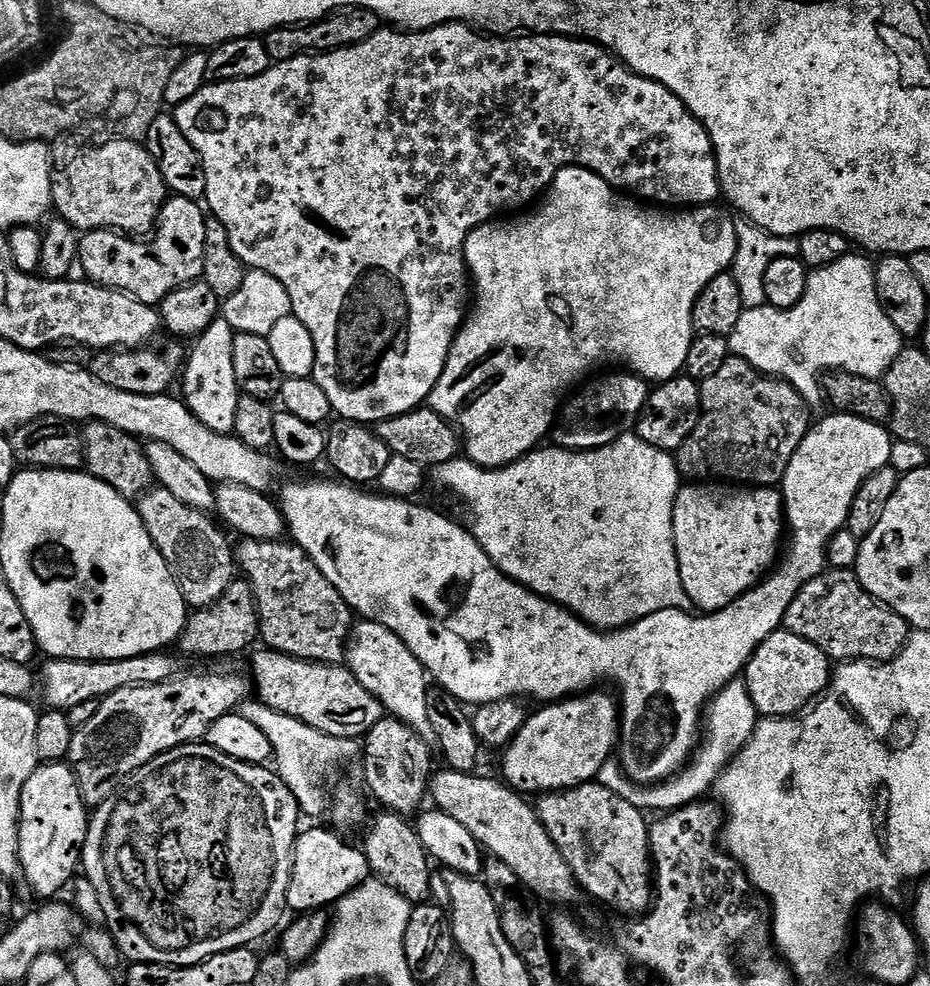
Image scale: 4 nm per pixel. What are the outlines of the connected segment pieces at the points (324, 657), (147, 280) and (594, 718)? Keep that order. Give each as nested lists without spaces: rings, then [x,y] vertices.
[[[241,539],[234,548],[234,555],[239,571],[246,577],[248,584],[254,590],[256,595],[256,605],[258,606],[258,614],[260,615],[260,635],[261,641],[265,640],[267,647],[273,652],[284,652],[287,656],[293,656],[299,660],[313,660],[316,664],[338,664],[343,665],[346,660],[346,653],[350,643],[350,637],[354,631],[354,613],[348,607],[348,603],[342,598],[342,594],[338,594],[338,590],[334,590],[332,583],[324,577],[322,570],[318,570],[316,563],[306,554],[306,550],[302,550],[295,542],[277,542],[275,540],[245,540]]]
[[[172,196],[160,211],[160,219],[147,242],[137,242],[111,230],[85,232],[80,236],[78,264],[81,269],[84,267],[83,275],[91,283],[127,292],[135,300],[156,306],[174,290],[197,283],[203,277],[205,254],[205,209],[185,196]]]
[[[589,690],[575,698],[545,703],[535,713],[529,715],[528,721],[518,730],[518,734],[508,747],[503,749],[504,776],[503,783],[513,792],[529,794],[547,794],[562,792],[566,788],[577,788],[579,784],[590,784],[595,781],[599,770],[607,760],[613,759],[616,740],[622,736],[622,709],[615,695],[607,696],[604,690]]]

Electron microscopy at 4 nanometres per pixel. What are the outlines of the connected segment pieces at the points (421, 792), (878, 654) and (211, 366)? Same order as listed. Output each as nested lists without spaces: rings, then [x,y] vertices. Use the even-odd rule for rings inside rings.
[[[385,718],[362,738],[362,761],[364,780],[372,796],[381,804],[381,809],[395,812],[405,818],[421,811],[420,803],[430,792],[430,781],[434,775],[429,745],[400,720]]]
[[[826,570],[818,578],[806,582],[794,602],[790,602],[790,610],[786,610],[783,627],[798,634],[798,638],[806,638],[806,642],[814,642],[814,646],[818,646],[818,650],[825,652],[833,662],[891,662],[902,651],[910,635],[907,622],[898,613],[879,604],[862,586],[862,582],[852,570]]]
[[[217,318],[204,331],[203,336],[195,341],[196,349],[190,352],[192,372],[185,371],[182,380],[185,380],[183,395],[186,403],[197,416],[203,418],[204,424],[215,428],[217,432],[225,434],[232,432],[232,415],[238,406],[238,389],[234,378],[234,338],[233,332],[223,318]],[[220,411],[224,416],[208,416],[211,412]]]

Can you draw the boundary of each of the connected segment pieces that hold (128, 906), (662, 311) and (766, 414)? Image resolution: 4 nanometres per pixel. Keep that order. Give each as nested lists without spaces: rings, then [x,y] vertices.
[[[193,742],[191,744],[184,744],[180,748],[175,748],[169,752],[163,752],[161,756],[156,756],[147,764],[142,766],[120,785],[116,795],[111,796],[106,802],[102,802],[99,808],[91,813],[88,822],[88,837],[84,843],[84,854],[82,857],[82,872],[88,881],[94,886],[94,890],[100,899],[100,905],[104,911],[102,920],[106,925],[106,930],[114,938],[114,942],[118,946],[121,957],[125,961],[135,962],[137,964],[166,964],[174,968],[193,968],[196,964],[201,964],[203,960],[208,960],[214,954],[222,954],[229,952],[235,948],[247,948],[255,945],[255,940],[263,938],[267,932],[272,932],[276,928],[276,923],[283,918],[284,912],[288,908],[288,887],[290,886],[290,874],[292,873],[292,850],[296,846],[296,837],[298,835],[298,827],[296,823],[302,820],[302,813],[299,802],[295,800],[294,794],[287,788],[286,782],[277,775],[271,767],[261,766],[258,764],[247,764],[246,762],[238,762],[234,758],[230,758],[226,754],[222,754],[218,750],[214,750],[206,742]]]
[[[563,168],[548,185],[543,200],[544,205],[537,212],[529,211],[515,218],[496,218],[487,224],[479,224],[466,238],[464,260],[468,263],[468,275],[474,285],[474,303],[464,323],[460,325],[456,341],[452,343],[446,366],[442,370],[442,378],[438,378],[427,399],[430,407],[460,433],[463,455],[483,468],[504,468],[541,447],[547,441],[544,440],[547,436],[549,439],[557,423],[562,401],[569,395],[567,392],[583,376],[590,375],[596,363],[625,364],[629,373],[641,376],[649,382],[663,382],[681,375],[694,335],[694,302],[698,302],[698,294],[702,294],[702,290],[706,290],[706,286],[710,286],[710,282],[714,282],[718,274],[731,269],[734,254],[738,250],[736,220],[719,212],[719,207],[696,206],[691,210],[665,210],[660,206],[645,206],[610,187],[601,176],[585,168]]]
[[[729,355],[728,361],[714,374],[714,378],[706,378],[700,384],[700,417],[698,426],[694,426],[694,434],[682,442],[675,457],[676,469],[688,482],[735,482],[740,486],[757,488],[776,488],[783,485],[786,466],[790,466],[790,458],[802,446],[806,434],[814,423],[810,406],[802,398],[802,394],[787,380],[765,376],[750,362]]]

